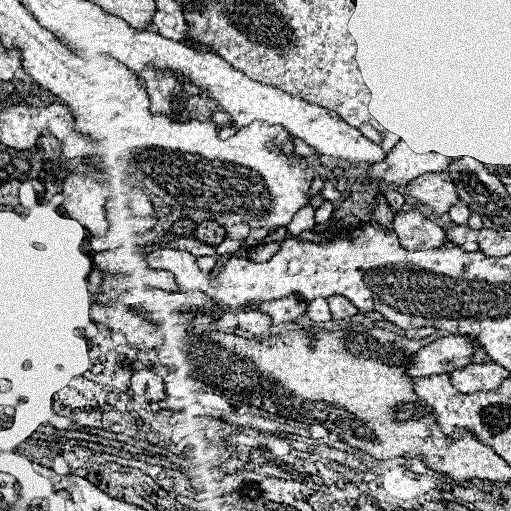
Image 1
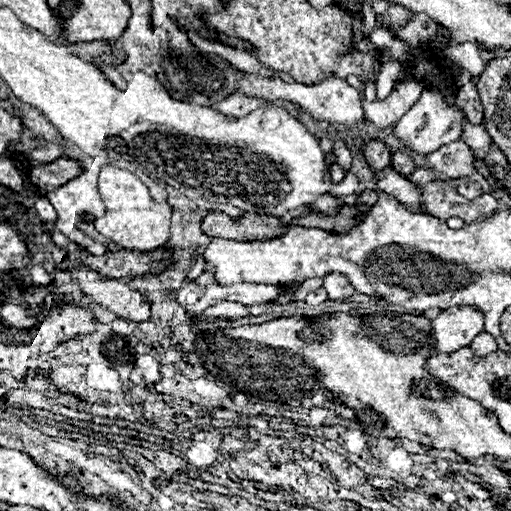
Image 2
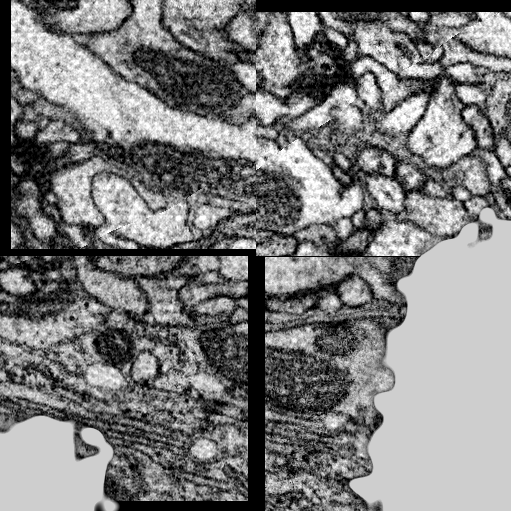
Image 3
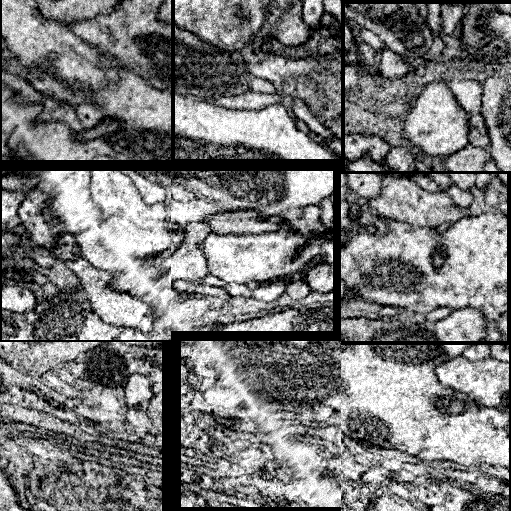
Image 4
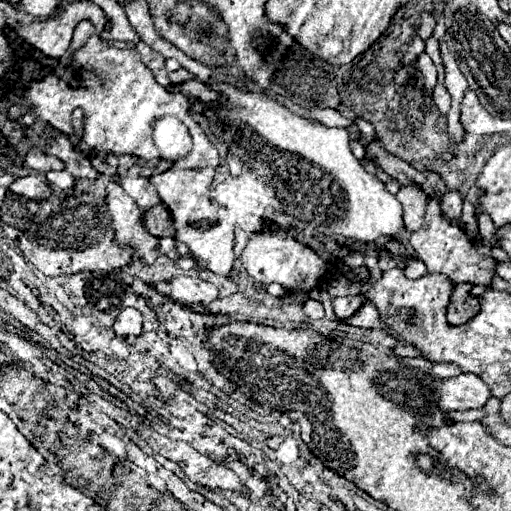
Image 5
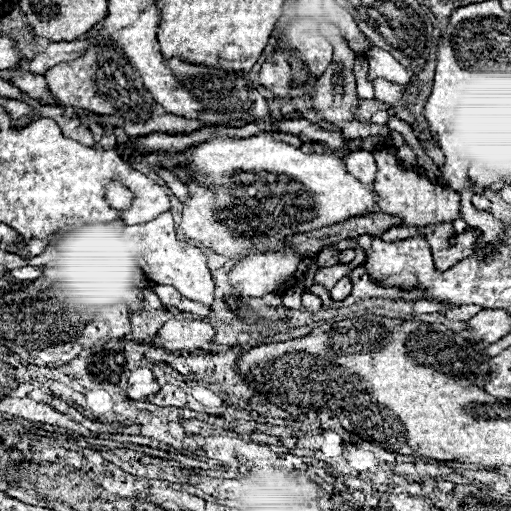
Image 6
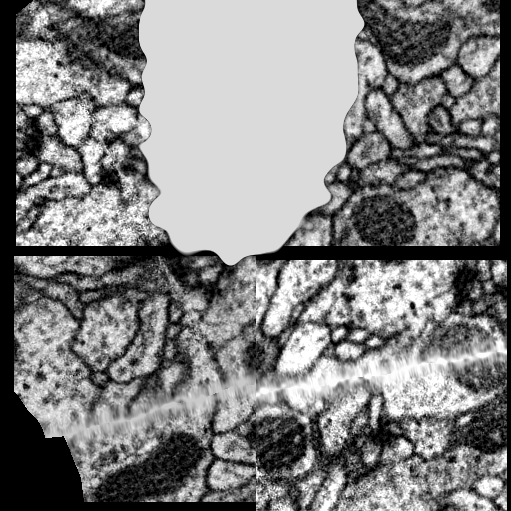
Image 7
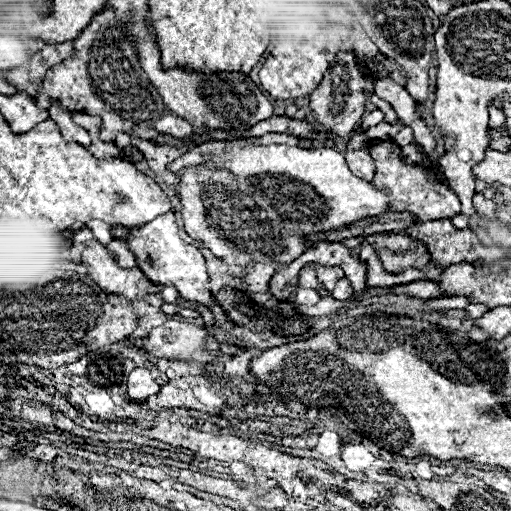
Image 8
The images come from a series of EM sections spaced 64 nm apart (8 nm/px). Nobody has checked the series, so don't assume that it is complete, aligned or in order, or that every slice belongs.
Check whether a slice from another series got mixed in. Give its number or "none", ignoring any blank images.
7

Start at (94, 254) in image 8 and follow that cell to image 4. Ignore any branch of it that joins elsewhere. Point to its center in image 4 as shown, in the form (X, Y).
(117, 309)

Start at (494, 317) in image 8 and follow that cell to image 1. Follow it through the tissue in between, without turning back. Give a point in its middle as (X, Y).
(455, 352)

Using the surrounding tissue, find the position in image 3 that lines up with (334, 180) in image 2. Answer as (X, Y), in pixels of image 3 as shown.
(339, 197)

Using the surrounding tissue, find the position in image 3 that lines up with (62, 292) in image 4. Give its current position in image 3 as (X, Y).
(57, 272)

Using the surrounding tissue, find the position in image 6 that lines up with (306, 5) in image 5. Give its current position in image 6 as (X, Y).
(195, 23)

